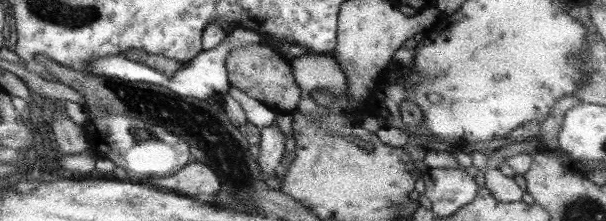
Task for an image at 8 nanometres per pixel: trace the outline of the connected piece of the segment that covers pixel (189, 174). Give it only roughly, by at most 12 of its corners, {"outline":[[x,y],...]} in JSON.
{"outline":[[191,162],[172,177],[152,177],[156,187],[174,193],[221,191],[217,174],[200,162]]}

